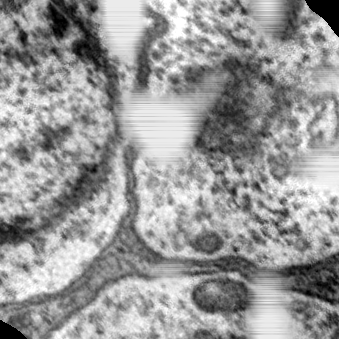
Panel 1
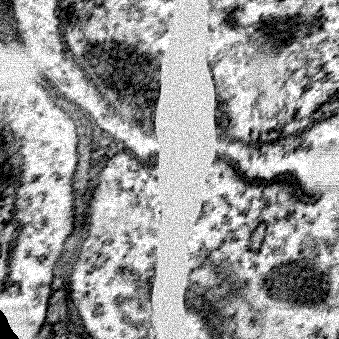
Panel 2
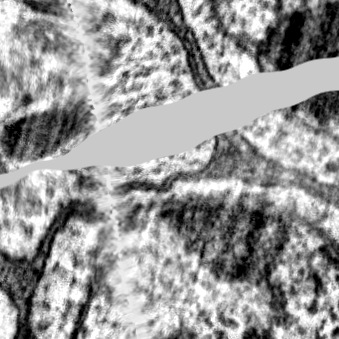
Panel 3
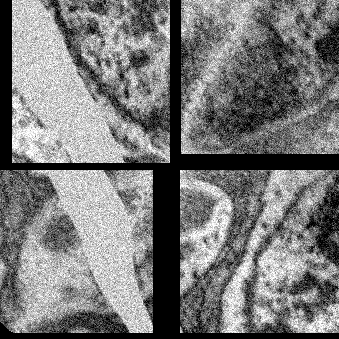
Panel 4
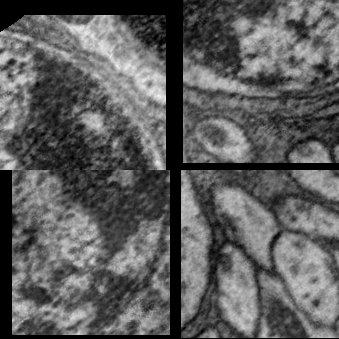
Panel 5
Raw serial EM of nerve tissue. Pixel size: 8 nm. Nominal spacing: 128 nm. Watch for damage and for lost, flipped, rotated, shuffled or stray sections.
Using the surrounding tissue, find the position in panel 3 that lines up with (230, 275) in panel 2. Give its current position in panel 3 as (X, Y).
(75, 106)

